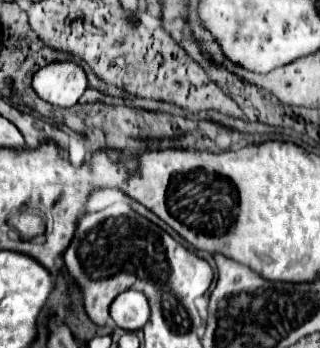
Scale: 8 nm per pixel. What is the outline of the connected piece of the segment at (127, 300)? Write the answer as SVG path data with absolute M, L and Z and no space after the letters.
M123 291L111 305L111 319L125 331L139 331L151 317L149 301L143 291Z

